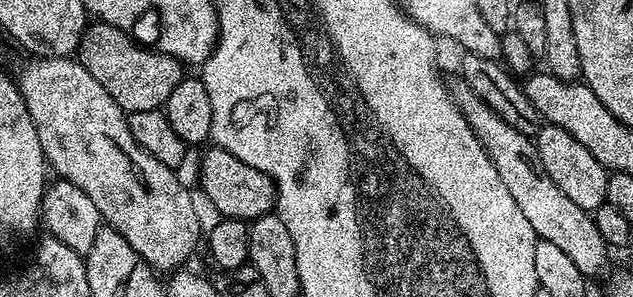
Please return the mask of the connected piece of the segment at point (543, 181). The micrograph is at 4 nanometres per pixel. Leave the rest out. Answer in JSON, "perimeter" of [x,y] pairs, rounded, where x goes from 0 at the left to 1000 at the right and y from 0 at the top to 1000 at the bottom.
{"perimeter":[[[727,266],[717,273],[712,286],[716,343],[738,401],[744,441],[750,441],[763,508],[769,508],[776,549],[782,549],[788,603],[795,603],[807,670],[814,670],[820,710],[826,710],[833,751],[839,751],[850,801],[885,832],[926,939],[946,929],[962,879],[965,842],[953,818],[953,791],[946,791],[935,727],[926,704],[896,670],[896,657],[889,657],[889,643],[883,643],[883,630],[870,616],[864,586],[844,552],[852,535],[844,465],[814,441],[814,428],[801,428],[801,414],[795,414],[795,401],[788,401],[788,387],[782,387],[782,374],[776,374],[776,360],[769,360],[769,347],[763,347],[763,333],[757,333],[757,320],[750,320],[741,286]]]}

